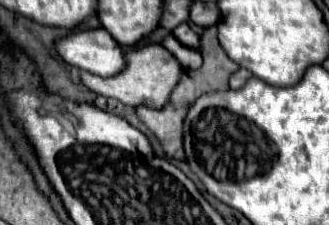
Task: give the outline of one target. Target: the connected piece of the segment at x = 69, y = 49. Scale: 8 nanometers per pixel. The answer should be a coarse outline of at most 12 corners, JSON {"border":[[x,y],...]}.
{"border":[[103,28],[55,40],[71,66],[109,78],[123,48]]}

